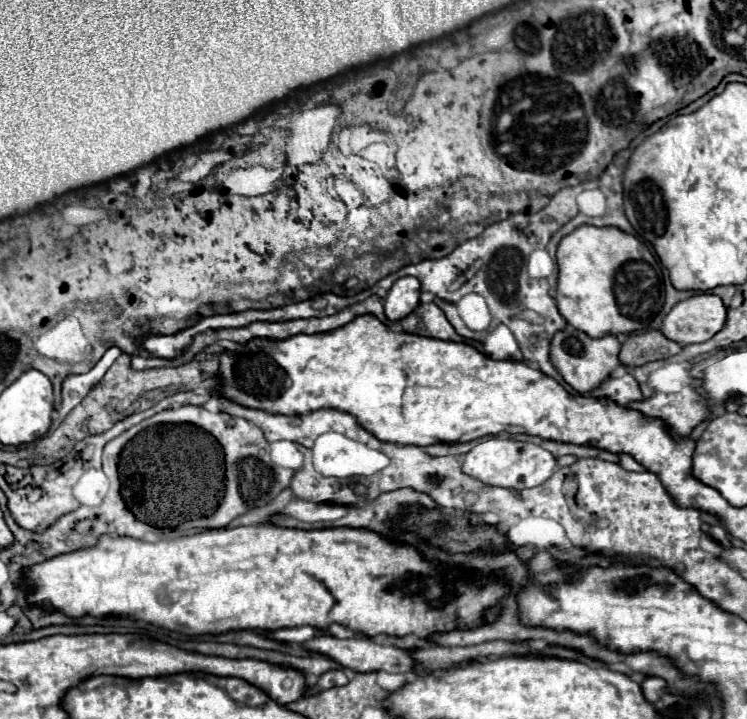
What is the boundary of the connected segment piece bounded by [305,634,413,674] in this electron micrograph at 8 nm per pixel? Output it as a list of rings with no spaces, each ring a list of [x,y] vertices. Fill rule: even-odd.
[[[317,636],[305,642],[305,648],[319,652],[353,672],[413,672],[413,658],[397,646],[379,646],[367,640],[339,640]]]

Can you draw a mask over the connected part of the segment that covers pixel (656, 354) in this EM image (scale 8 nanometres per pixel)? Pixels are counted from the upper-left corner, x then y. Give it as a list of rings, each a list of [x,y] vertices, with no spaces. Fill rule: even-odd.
[[[649,330],[643,334],[629,334],[627,342],[621,344],[619,360],[625,366],[641,366],[651,360],[669,358],[679,354],[681,346],[669,338],[665,338],[659,330]]]

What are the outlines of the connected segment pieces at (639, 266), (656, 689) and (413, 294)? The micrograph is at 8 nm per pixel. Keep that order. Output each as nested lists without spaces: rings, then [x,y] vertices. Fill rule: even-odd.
[[[583,224],[575,228],[571,234],[563,236],[557,244],[557,308],[561,316],[575,326],[577,330],[589,336],[603,336],[603,334],[629,334],[645,330],[647,324],[657,316],[663,306],[663,286],[659,278],[659,262],[651,254],[651,250],[639,242],[635,236],[615,228],[615,226],[589,226]]]
[[[645,678],[641,682],[641,690],[643,690],[643,696],[647,702],[657,702],[659,700],[659,692],[665,688],[665,682],[661,678]]]
[[[403,276],[399,278],[387,292],[385,302],[385,316],[395,322],[405,318],[409,312],[413,312],[413,308],[417,308],[419,304],[419,294],[421,294],[421,284],[417,278],[413,276]]]

